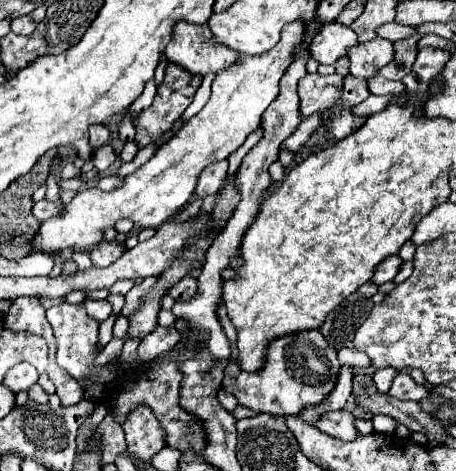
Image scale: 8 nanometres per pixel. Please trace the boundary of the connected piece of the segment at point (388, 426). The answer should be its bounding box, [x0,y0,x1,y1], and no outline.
[372,414,398,434]

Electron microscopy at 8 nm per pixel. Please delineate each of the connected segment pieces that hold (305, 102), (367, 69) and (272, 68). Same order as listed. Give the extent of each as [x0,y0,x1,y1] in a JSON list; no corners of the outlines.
[[298,73,344,115],[346,37,394,79],[32,21,306,251]]

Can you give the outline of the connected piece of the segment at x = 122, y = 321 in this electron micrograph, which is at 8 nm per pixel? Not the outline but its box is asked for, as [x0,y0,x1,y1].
[113,315,128,339]

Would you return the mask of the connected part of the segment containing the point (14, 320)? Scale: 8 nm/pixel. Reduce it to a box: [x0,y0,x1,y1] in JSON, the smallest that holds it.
[4,297,56,351]

